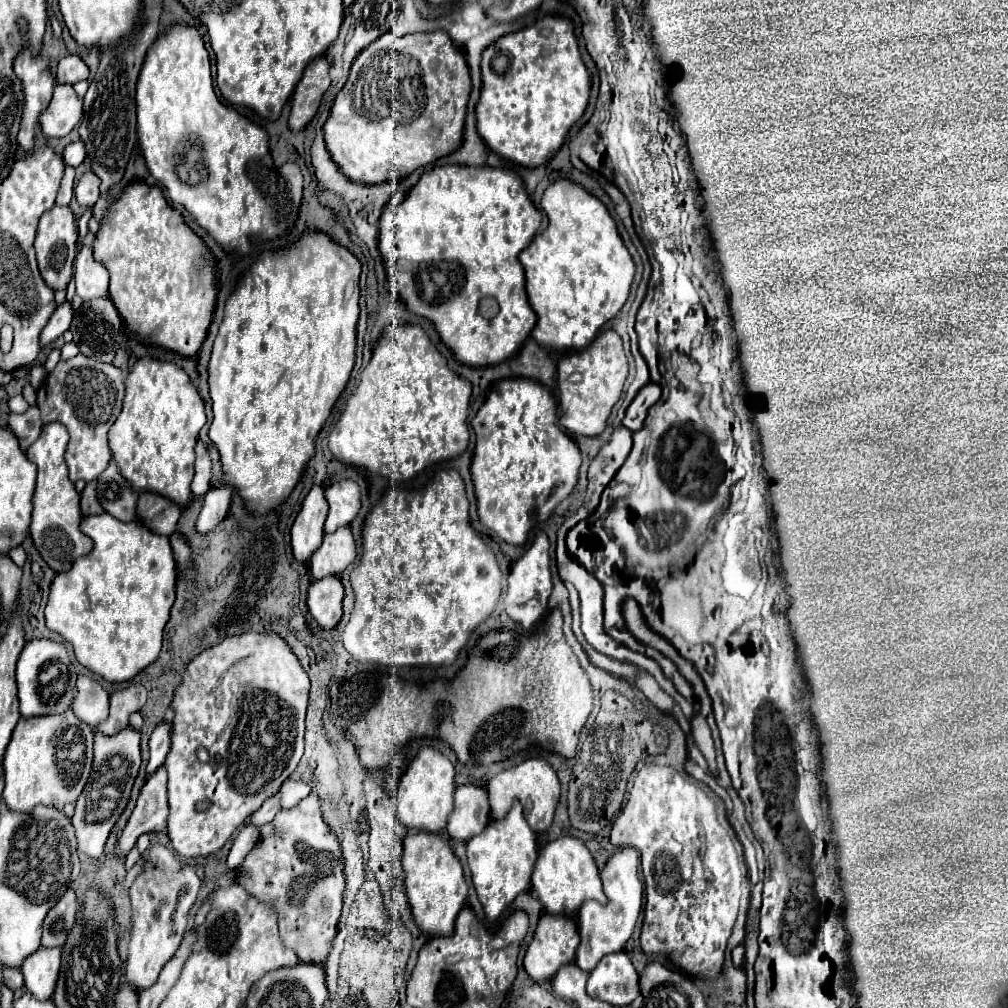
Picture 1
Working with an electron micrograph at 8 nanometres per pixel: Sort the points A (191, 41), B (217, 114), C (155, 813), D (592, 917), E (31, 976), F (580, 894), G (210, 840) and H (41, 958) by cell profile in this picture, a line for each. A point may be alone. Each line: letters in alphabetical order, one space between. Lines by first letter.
A B
C
D
E H
F
G

